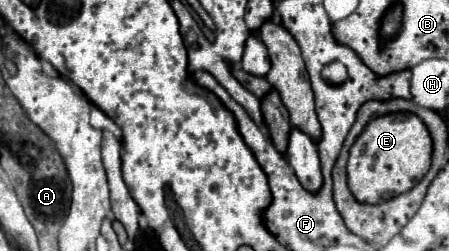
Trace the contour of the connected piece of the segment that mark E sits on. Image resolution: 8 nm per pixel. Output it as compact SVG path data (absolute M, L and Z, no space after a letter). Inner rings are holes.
M388 113L370 119L350 149L348 185L358 201L386 201L396 193L406 193L430 169L432 137L424 121L414 113Z

